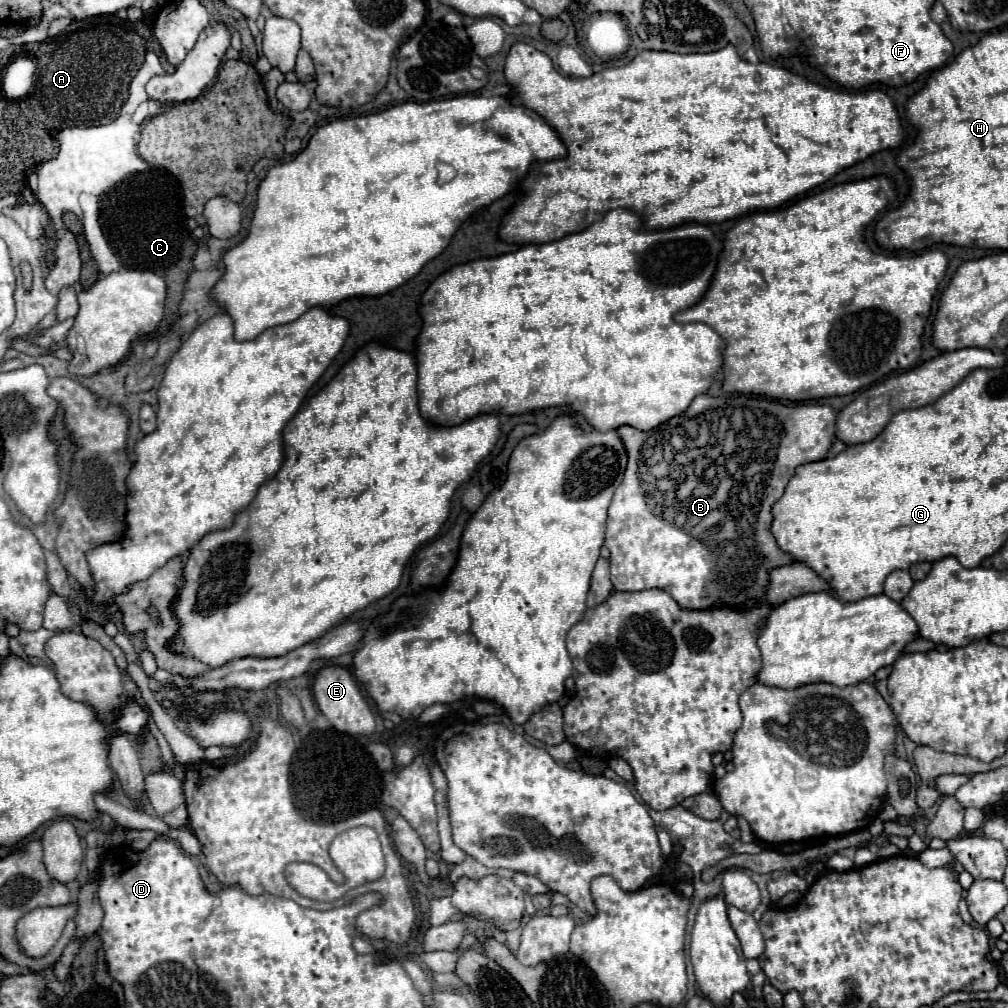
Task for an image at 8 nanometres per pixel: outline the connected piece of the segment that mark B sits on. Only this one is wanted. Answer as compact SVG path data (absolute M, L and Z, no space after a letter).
M700 395L682 415L652 431L620 427L618 433L628 451L628 467L608 509L604 543L610 549L614 589L630 593L660 589L686 611L714 607L744 611L748 601L760 607L770 585L768 573L794 561L778 547L770 531L772 505L782 497L796 467L828 457L836 441L836 417L836 409L818 403L782 405L780 401L750 395Z

